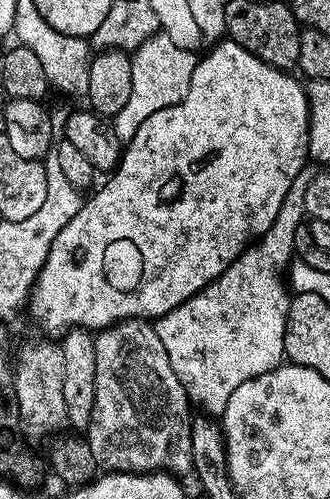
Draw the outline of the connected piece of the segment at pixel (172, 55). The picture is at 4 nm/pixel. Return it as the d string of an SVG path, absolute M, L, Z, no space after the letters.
M158 31L154 37L148 37L141 46L132 54L133 66L131 67L131 96L123 111L119 111L112 118L113 126L117 128L122 142L127 143L135 135L139 123L147 119L155 111L163 107L171 107L187 95L191 87L191 75L195 71L199 60L198 54L191 49L179 47L163 31Z

